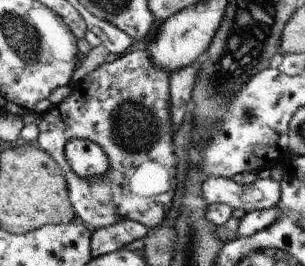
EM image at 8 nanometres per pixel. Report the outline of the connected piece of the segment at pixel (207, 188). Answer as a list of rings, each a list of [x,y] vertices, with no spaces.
[[[208,177],[201,185],[203,200],[208,204],[228,204],[232,209],[243,208],[246,213],[276,207],[281,201],[280,183],[257,179],[252,185],[240,186],[228,178]]]

